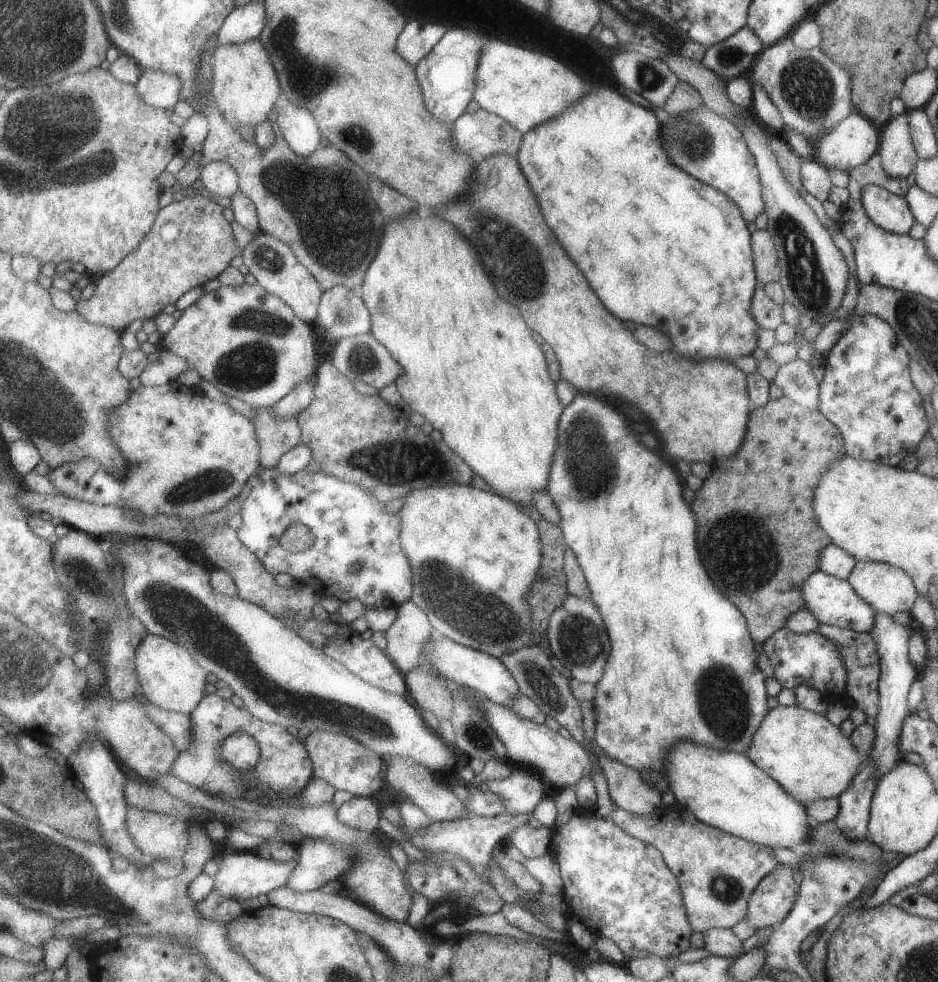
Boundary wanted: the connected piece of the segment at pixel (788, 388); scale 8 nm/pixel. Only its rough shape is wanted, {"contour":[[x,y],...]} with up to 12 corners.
{"contour":[[810,362],[780,365],[773,382],[784,397],[819,410],[820,384]]}

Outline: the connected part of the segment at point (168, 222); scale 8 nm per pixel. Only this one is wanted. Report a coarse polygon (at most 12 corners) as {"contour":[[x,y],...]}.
{"contour":[[173,201],[98,279],[84,318],[128,330],[220,278],[240,246],[224,206]]}

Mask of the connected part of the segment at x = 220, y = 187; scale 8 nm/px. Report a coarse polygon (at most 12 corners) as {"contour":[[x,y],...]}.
{"contour":[[226,161],[204,167],[201,180],[214,195],[241,190],[238,170]]}

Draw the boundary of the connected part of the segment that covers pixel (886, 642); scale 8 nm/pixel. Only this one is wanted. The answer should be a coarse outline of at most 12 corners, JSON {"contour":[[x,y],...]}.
{"contour":[[876,613],[879,711],[870,757],[880,780],[902,758],[899,734],[919,678],[910,626]]}

